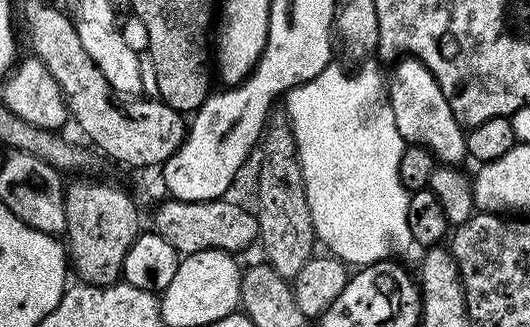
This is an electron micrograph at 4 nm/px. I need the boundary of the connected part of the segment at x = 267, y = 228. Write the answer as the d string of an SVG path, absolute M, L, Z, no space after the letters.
M276 110L271 113L262 137L264 157L260 160L260 173L256 176L256 221L260 227L259 247L264 247L263 259L270 267L285 278L295 278L306 266L306 262L313 259L312 247L317 247L316 227L312 225L312 211L306 198L304 175L300 165L300 156L296 152L296 139L292 133L291 123L283 111Z

